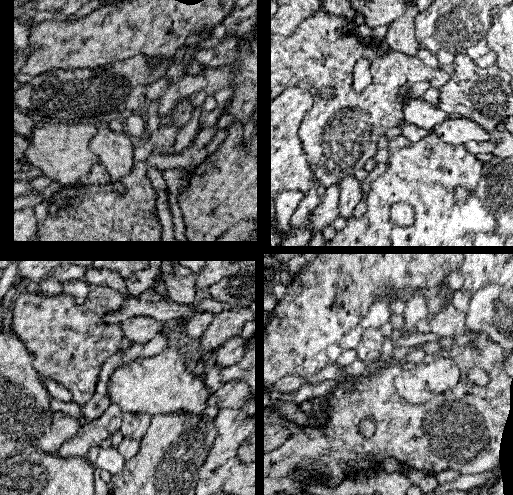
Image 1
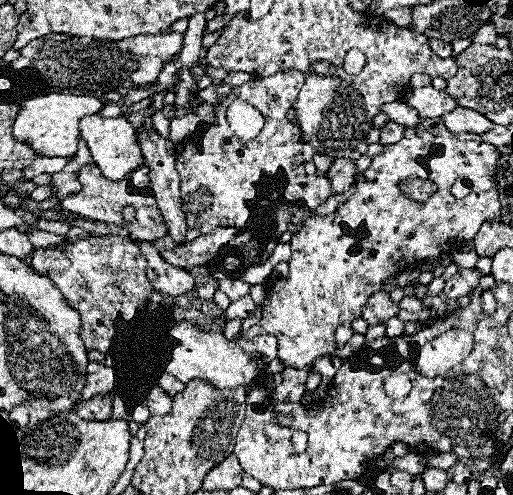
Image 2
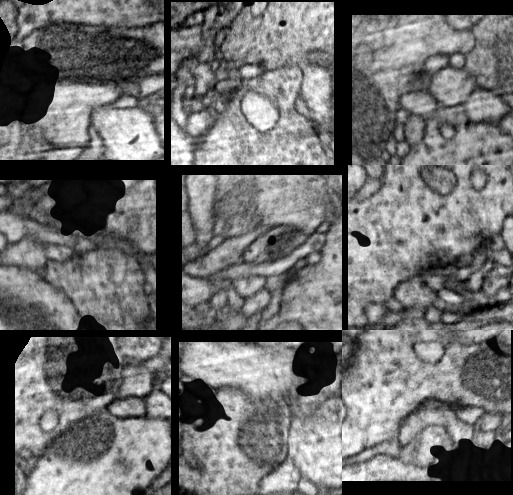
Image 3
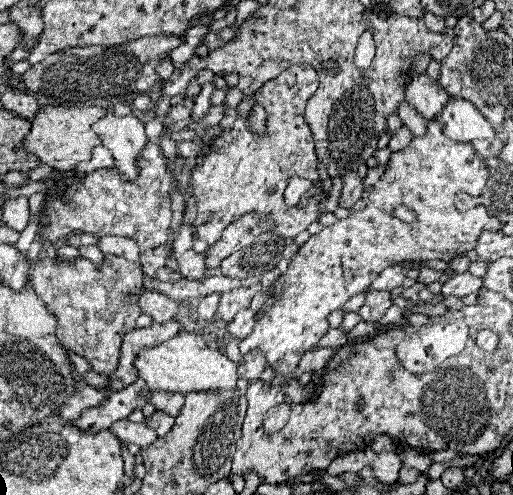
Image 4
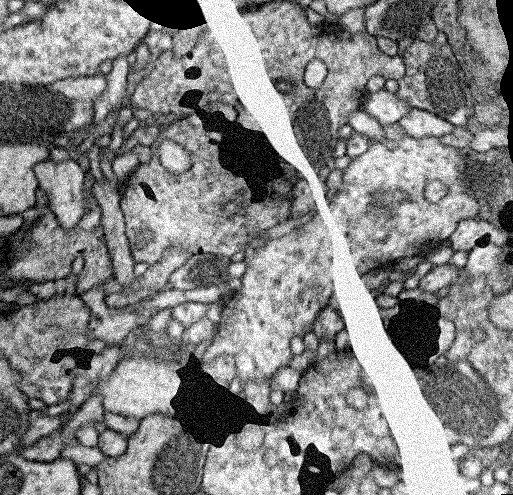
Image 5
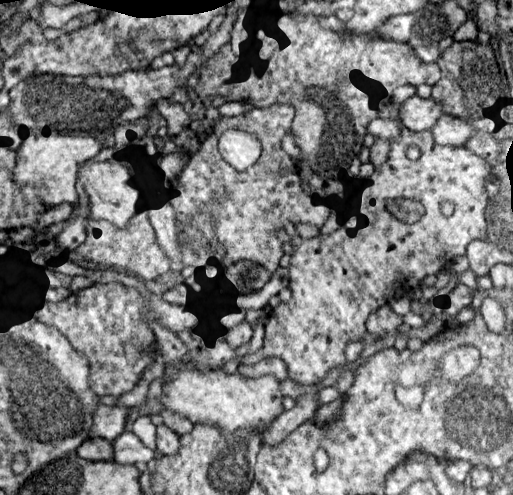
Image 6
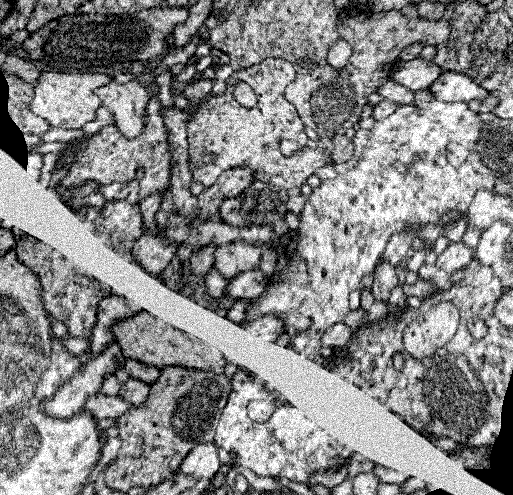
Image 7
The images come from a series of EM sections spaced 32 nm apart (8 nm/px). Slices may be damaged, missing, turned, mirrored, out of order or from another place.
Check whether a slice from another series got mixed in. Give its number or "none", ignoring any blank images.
none

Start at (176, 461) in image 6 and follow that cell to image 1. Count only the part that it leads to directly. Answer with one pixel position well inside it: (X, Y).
(161, 476)

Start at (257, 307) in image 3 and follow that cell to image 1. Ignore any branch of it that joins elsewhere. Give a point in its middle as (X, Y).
(232, 351)

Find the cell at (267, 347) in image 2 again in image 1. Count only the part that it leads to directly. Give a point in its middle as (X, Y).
(233, 393)

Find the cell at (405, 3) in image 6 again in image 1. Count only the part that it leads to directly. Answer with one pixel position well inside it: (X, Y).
(378, 8)

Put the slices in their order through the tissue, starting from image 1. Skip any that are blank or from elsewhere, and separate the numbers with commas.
1, 4, 7, 5, 2, 3, 6

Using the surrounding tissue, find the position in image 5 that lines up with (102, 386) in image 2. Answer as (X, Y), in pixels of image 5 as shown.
(47, 430)

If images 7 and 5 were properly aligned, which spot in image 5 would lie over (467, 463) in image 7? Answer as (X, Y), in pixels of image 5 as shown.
(483, 464)

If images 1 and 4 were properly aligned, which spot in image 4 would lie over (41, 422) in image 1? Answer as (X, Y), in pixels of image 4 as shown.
(58, 391)

